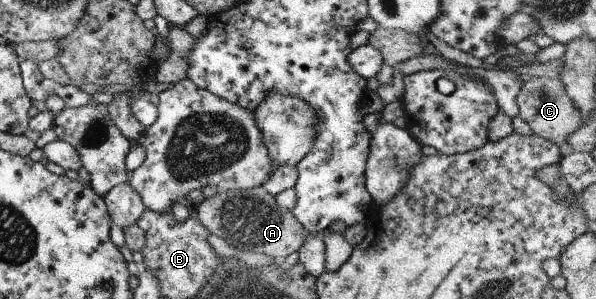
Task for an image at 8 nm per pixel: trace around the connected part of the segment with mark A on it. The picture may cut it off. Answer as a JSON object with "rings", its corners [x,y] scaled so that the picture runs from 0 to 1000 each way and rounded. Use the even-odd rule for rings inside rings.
{"rings":[[[440,622],[364,642],[352,666],[341,666],[332,692],[322,696],[322,709],[351,783],[374,799],[394,836],[445,849],[465,870],[498,846],[518,786],[490,712],[470,696],[460,659],[443,639]]]}

